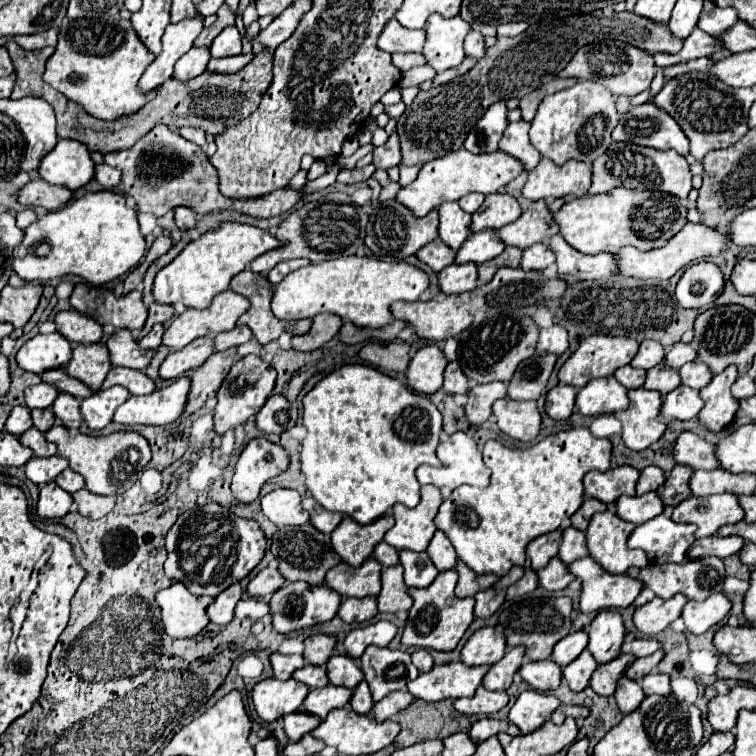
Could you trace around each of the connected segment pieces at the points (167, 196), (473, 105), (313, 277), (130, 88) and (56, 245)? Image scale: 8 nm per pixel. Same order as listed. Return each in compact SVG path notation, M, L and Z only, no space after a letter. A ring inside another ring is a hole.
M156 125L150 133L146 133L134 147L124 151L114 151L104 155L104 163L116 167L122 173L120 185L124 193L132 195L138 211L152 213L156 217L166 215L178 205L186 205L196 209L196 213L206 215L222 209L236 209L254 217L272 217L290 211L302 197L302 189L282 187L272 193L254 199L228 199L218 189L218 169L210 163L208 155L196 145L170 131L166 125Z
M612 7L580 15L574 23L566 23L560 29L542 29L532 25L518 37L498 37L498 43L488 47L486 55L478 63L474 57L466 57L458 67L438 73L432 81L436 87L432 87L430 91L422 91L414 99L414 103L406 107L396 125L396 133L400 135L402 145L402 163L422 165L446 155L448 151L460 149L468 131L480 121L480 117L494 101L524 97L532 89L546 85L568 65L568 61L580 47L590 43L590 39L598 39L600 31L604 35L612 35L620 41L646 49L648 53L678 53L682 47L682 41L674 37L672 31L668 31L666 23L650 21L632 11L616 13ZM454 77L456 81L452 81Z
M348 255L348 257L336 257L328 261L320 261L308 267L302 267L294 273L290 273L282 283L276 285L274 297L272 297L272 313L280 319L312 319L318 313L336 313L344 321L352 321L354 325L360 327L386 327L394 321L390 305L394 301L418 301L420 295L428 289L430 279L428 275L406 263L406 261L380 261L376 257L358 257L358 255Z
M104 17L104 19L94 19L94 21L76 19L70 23L70 27L66 31L60 31L56 51L46 63L44 81L48 85L52 85L54 89L58 89L68 99L82 105L86 109L86 113L90 113L92 117L118 119L122 115L136 113L138 109L142 109L148 101L152 101L156 97L158 89L152 89L148 93L140 93L140 87L138 87L138 81L140 81L144 69L152 63L152 59L154 59L154 55L140 41L140 37L136 35L136 31L130 27L128 21L118 19L118 17Z
M98 191L98 193L86 193L84 197L64 205L58 211L50 211L48 215L40 217L36 223L32 223L26 229L22 243L16 247L14 271L26 281L32 281L32 279L48 281L48 279L56 279L62 275L78 275L84 281L88 281L90 285L104 285L104 283L120 277L122 273L130 271L132 267L136 267L138 261L144 257L144 253L146 253L146 239L140 233L136 209L128 207L124 195L120 195L120 193ZM42 243L48 245L46 255L38 255L38 247Z

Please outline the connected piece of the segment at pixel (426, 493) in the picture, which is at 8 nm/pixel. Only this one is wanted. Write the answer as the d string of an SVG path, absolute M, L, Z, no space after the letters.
M422 485L420 503L416 507L406 507L396 503L394 509L394 527L386 533L384 541L394 549L410 549L410 551L426 551L436 525L434 515L442 505L442 495L434 485Z

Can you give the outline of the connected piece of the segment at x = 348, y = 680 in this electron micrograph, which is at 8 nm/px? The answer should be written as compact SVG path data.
M348 655L330 657L330 661L326 663L326 671L328 671L328 681L332 685L340 685L348 689L354 689L364 679L362 669Z

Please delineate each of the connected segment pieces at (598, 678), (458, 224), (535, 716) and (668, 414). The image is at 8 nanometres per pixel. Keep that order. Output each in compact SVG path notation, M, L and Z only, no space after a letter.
M620 655L610 663L600 665L590 679L590 687L598 693L598 695L614 695L616 685L620 681L620 677L626 673L626 669L636 661L636 657L632 655Z
M444 203L438 207L438 213L440 213L440 227L438 227L440 239L448 247L458 251L466 241L466 237L470 235L472 215L460 209L458 203Z
M524 691L512 705L508 721L512 721L522 733L530 733L536 727L540 727L558 705L560 701L552 695L542 695L538 691Z
M686 385L676 387L674 391L666 393L662 397L662 409L660 415L670 421L670 419L694 419L700 409L702 409L702 399L696 389L690 389Z

